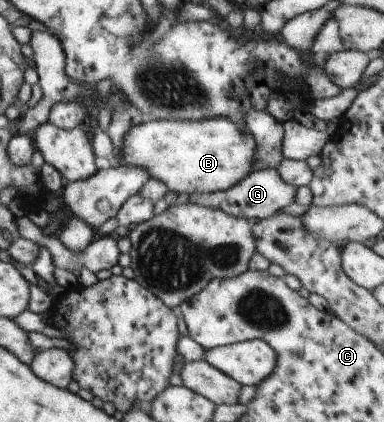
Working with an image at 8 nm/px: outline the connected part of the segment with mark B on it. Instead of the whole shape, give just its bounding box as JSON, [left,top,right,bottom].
[114,118,253,194]

